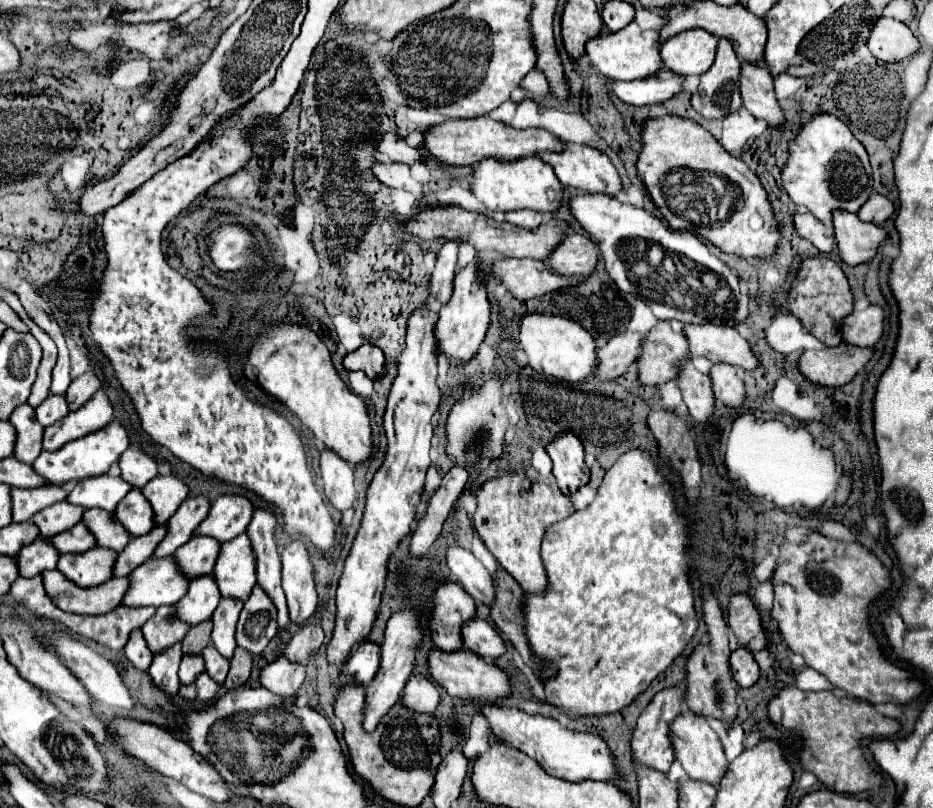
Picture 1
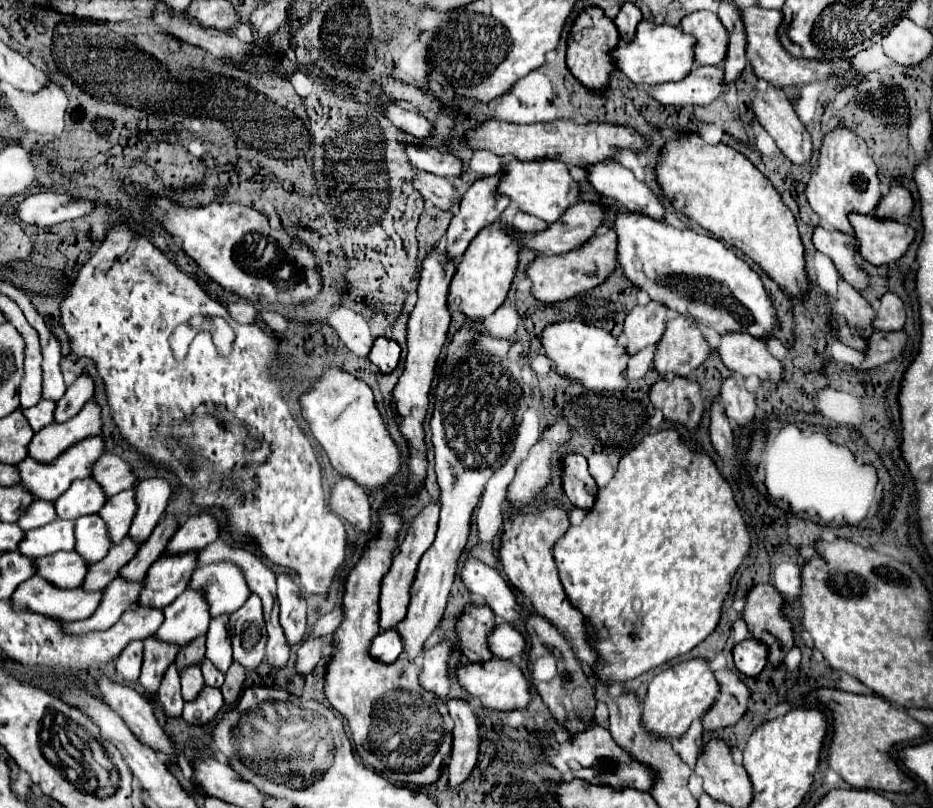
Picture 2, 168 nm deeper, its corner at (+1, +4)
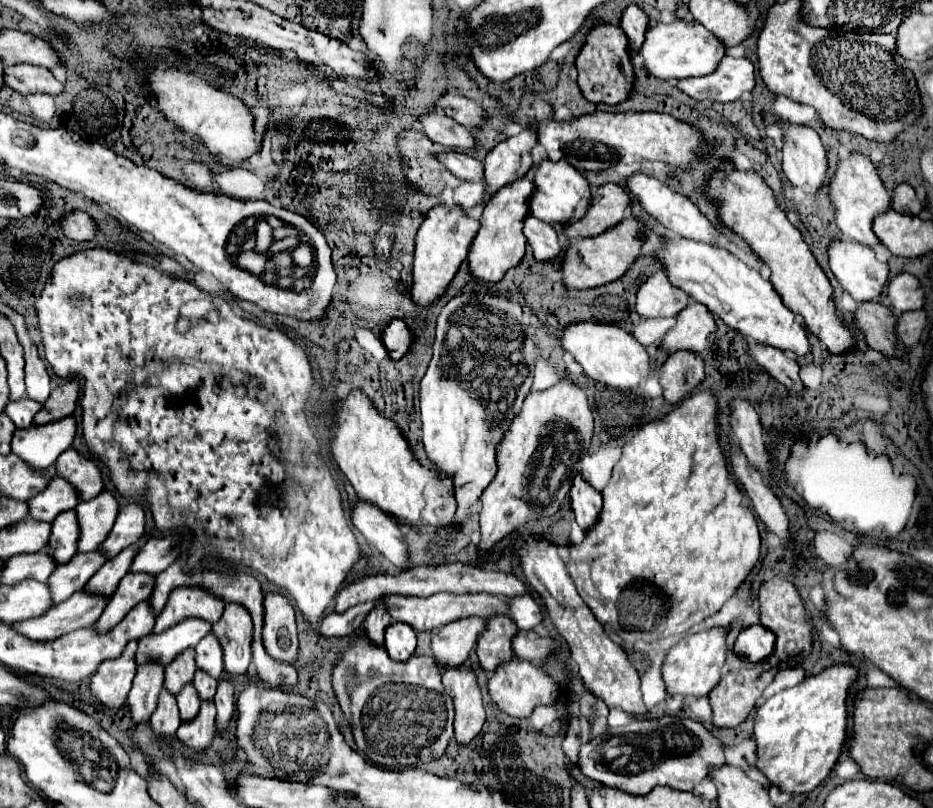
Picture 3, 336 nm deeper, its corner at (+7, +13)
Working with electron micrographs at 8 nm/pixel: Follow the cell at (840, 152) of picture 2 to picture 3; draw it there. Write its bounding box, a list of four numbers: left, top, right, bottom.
[829,152,891,246]

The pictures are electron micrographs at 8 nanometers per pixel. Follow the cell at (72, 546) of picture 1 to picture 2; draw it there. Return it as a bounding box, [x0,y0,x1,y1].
[19,519,75,559]

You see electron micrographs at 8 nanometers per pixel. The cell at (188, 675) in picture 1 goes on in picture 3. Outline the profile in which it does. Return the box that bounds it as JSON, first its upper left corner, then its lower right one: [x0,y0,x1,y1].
[177,686,201,722]

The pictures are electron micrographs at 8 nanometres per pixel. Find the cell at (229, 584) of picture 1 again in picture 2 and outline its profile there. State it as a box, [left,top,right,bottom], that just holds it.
[189,561,251,617]

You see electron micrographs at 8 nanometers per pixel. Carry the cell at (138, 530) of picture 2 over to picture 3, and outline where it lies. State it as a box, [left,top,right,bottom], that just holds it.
[99,504,145,560]

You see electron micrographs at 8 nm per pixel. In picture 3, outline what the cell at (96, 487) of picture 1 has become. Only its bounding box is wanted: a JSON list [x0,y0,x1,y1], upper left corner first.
[27,478,77,522]

